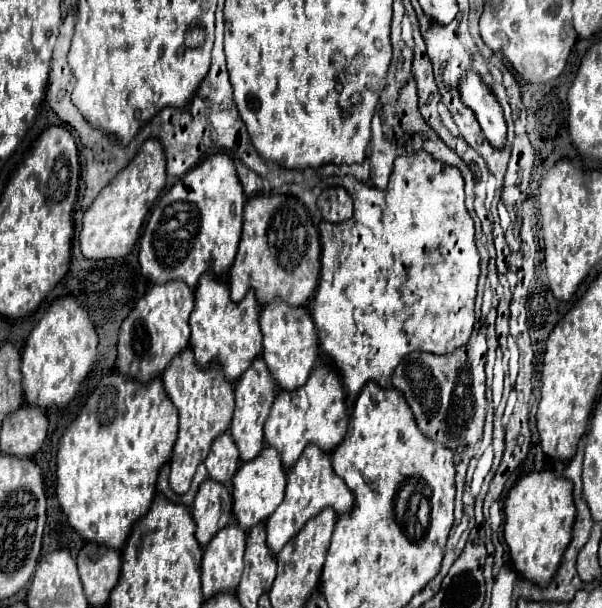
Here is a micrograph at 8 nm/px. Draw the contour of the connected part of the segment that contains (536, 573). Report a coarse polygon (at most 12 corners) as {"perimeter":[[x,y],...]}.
{"perimeter":[[530,472],[504,500],[518,574],[550,582],[570,542],[572,482]]}

